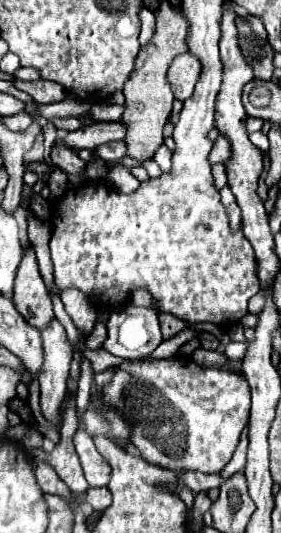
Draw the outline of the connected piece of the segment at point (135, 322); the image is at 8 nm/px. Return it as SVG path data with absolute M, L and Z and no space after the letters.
M125 306L107 320L107 340L103 348L125 360L147 358L161 344L159 320L151 308Z

